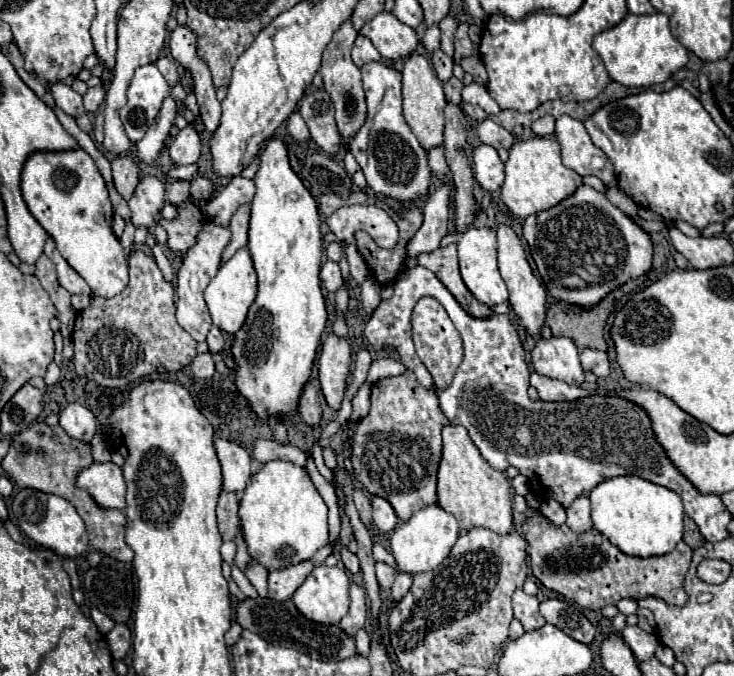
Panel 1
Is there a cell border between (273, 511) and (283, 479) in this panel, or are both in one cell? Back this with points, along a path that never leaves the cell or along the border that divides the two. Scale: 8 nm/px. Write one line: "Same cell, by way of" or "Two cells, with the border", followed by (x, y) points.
Same cell, by way of (276, 495)

